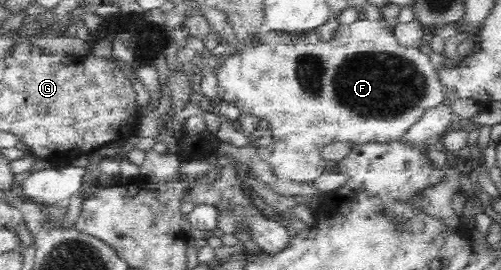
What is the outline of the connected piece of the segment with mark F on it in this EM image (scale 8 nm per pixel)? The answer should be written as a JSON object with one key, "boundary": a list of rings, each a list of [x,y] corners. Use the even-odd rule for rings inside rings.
{"boundary":[[[357,20],[351,25],[340,24],[339,29],[335,31],[335,37],[331,41],[319,43],[258,43],[247,45],[238,49],[238,52],[225,60],[221,66],[215,69],[215,77],[217,77],[217,95],[220,101],[225,100],[227,103],[235,104],[235,107],[241,109],[244,116],[253,115],[256,119],[263,118],[268,121],[268,129],[272,137],[272,143],[265,148],[256,149],[261,159],[271,164],[273,173],[281,179],[289,179],[289,181],[297,181],[297,183],[313,184],[313,181],[319,177],[324,171],[325,161],[321,159],[321,149],[333,142],[347,142],[353,145],[363,143],[391,143],[401,140],[405,131],[412,125],[415,125],[419,118],[429,108],[437,107],[439,104],[447,102],[446,94],[442,83],[439,81],[435,67],[431,64],[429,56],[424,54],[420,48],[403,47],[392,33],[383,23],[371,20]]]}

